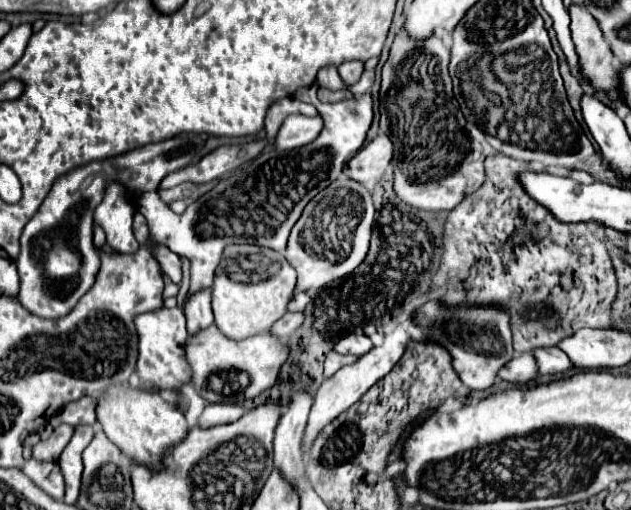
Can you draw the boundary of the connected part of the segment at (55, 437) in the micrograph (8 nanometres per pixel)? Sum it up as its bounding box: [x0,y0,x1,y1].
[33,424,73,462]

